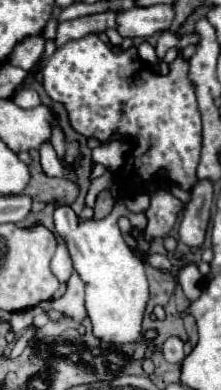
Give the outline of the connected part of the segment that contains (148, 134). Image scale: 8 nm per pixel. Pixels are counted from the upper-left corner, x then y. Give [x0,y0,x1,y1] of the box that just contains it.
[42,34,202,192]

